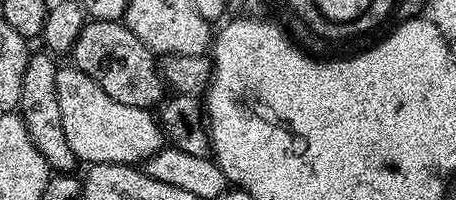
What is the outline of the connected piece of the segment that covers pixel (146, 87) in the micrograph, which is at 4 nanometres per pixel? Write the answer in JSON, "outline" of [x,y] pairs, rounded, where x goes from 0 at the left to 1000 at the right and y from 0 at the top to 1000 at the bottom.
{"outline":[[[200,100],[184,125],[160,255],[160,325],[217,415],[248,500],[311,550],[346,535],[362,485],[362,395],[349,360],[342,275],[283,160],[268,105]]]}

